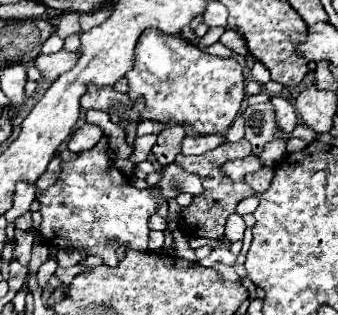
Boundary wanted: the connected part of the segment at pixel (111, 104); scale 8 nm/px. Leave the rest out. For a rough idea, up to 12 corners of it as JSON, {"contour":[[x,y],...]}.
{"contour":[[112,87],[82,95],[80,105],[108,111],[112,123],[138,123],[146,107]]}

